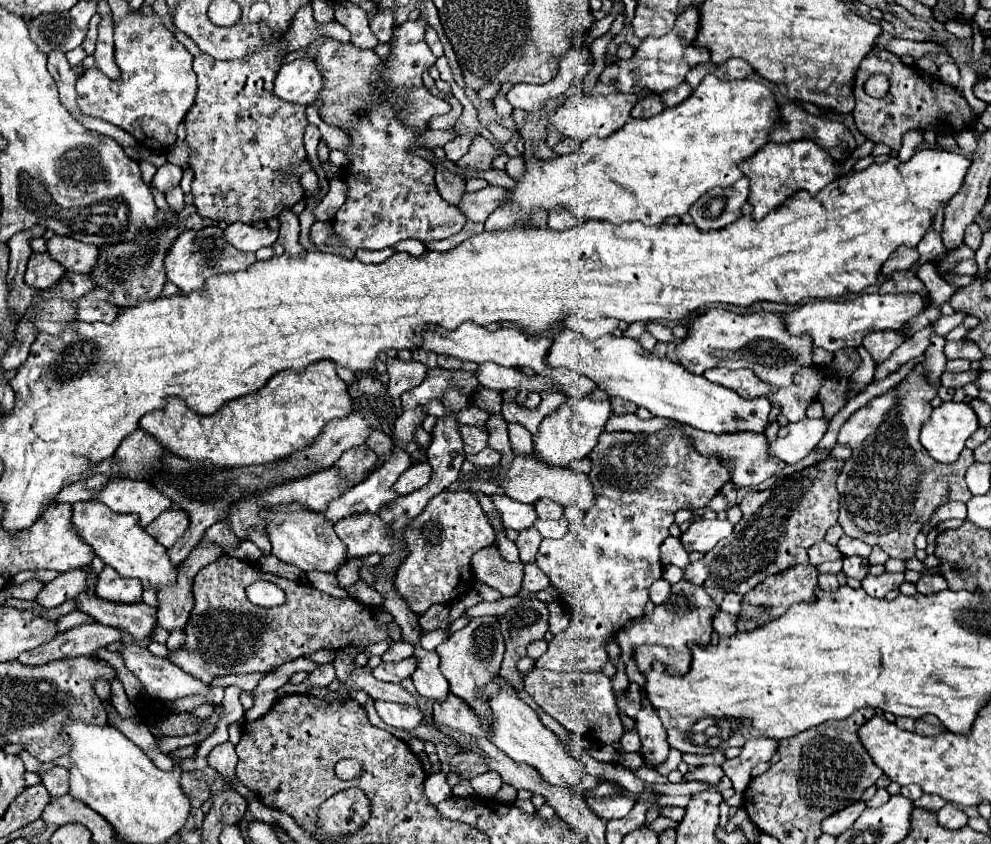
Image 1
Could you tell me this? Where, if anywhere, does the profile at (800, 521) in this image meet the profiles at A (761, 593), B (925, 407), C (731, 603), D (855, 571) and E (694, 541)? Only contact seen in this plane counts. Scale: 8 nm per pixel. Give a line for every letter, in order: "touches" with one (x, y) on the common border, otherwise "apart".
A: touches (778, 572)
B: touches (837, 491)
C: touches (735, 592)
D: apart
E: touches (720, 541)

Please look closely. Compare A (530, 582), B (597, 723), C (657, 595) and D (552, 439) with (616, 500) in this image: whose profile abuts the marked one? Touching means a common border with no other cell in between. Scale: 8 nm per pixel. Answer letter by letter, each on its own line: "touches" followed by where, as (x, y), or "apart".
A: touches (544, 573)
B: touches (567, 671)
C: touches (650, 586)
D: touches (596, 443)

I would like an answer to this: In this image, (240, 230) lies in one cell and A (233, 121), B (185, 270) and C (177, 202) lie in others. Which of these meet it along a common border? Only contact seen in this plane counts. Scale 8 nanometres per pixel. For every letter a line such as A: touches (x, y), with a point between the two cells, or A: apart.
A: touches (241, 222)
B: touches (234, 246)
C: apart

